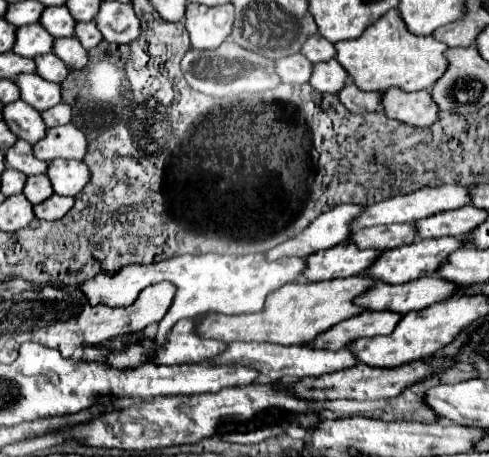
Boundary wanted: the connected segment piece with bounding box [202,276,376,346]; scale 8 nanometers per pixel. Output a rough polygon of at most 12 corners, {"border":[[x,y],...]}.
{"border":[[370,276],[296,282],[256,314],[214,314],[204,338],[304,344],[362,314]]}

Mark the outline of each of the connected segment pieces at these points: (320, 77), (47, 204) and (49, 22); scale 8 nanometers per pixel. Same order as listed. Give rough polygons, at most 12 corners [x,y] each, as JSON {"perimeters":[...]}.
{"perimeters":[[[336,60],[314,64],[310,86],[338,94],[348,80]],[[52,194],[34,206],[38,220],[60,220],[74,198]],[[64,6],[44,8],[40,24],[54,38],[74,36],[74,18]]]}

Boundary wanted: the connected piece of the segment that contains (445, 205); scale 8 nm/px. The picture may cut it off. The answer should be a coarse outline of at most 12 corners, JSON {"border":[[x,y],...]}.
{"border":[[444,184],[372,204],[354,230],[416,222],[470,202],[472,186]]}

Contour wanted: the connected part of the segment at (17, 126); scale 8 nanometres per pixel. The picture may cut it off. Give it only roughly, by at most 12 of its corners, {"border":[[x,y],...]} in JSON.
{"border":[[20,100],[6,104],[2,114],[10,132],[34,144],[46,126],[40,112]]}

